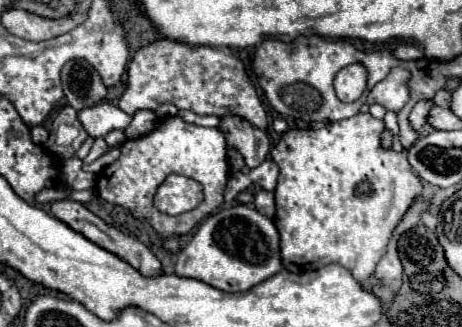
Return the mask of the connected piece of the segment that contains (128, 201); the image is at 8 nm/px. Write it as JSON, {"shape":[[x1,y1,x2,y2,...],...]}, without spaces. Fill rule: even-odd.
{"shape":[[163,117,157,121,151,133,139,139,129,139,121,145,121,157,97,175,95,191,107,203,121,205,135,219,149,223,157,235,175,237,189,233,219,205,223,205,223,191,227,179,229,179,227,145,221,131,185,123,181,117],[173,173,199,181,205,193,205,199,197,209,175,217,162,214,153,205,153,195,157,191,157,185,161,185]]}

